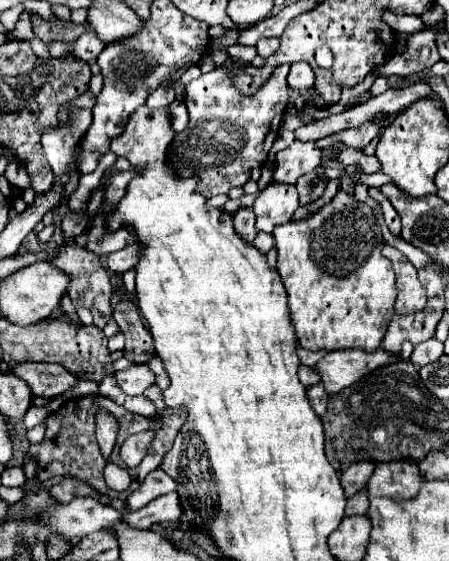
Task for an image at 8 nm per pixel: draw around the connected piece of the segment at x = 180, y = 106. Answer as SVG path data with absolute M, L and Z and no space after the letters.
M175 99L171 105L169 105L169 121L173 121L173 131L183 131L187 127L187 121L189 121L189 115L185 111L185 103Z

